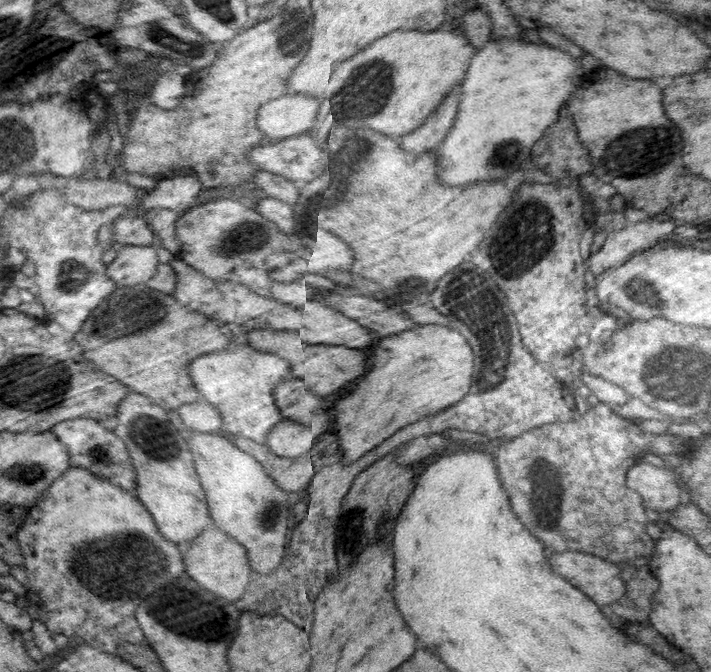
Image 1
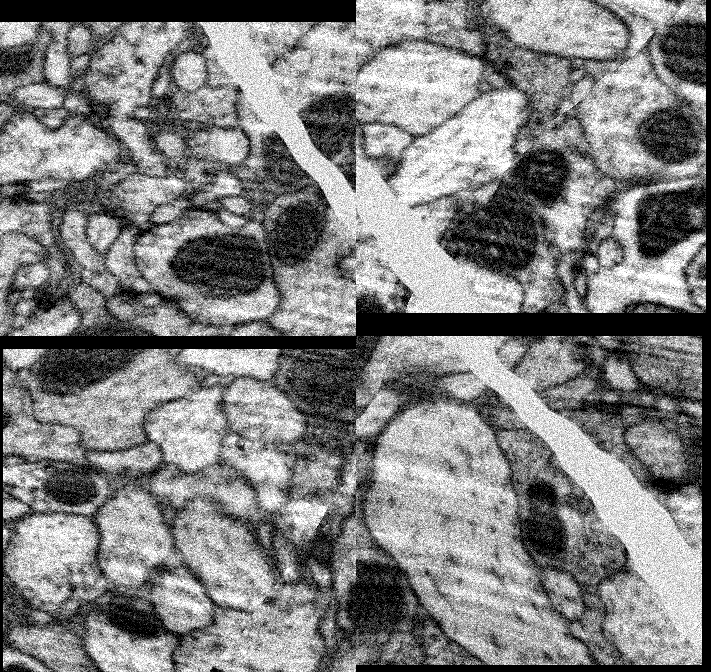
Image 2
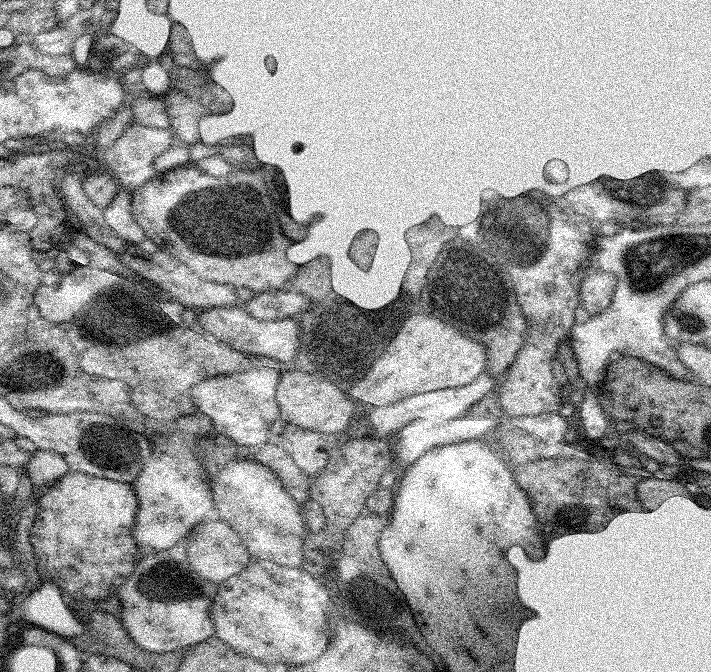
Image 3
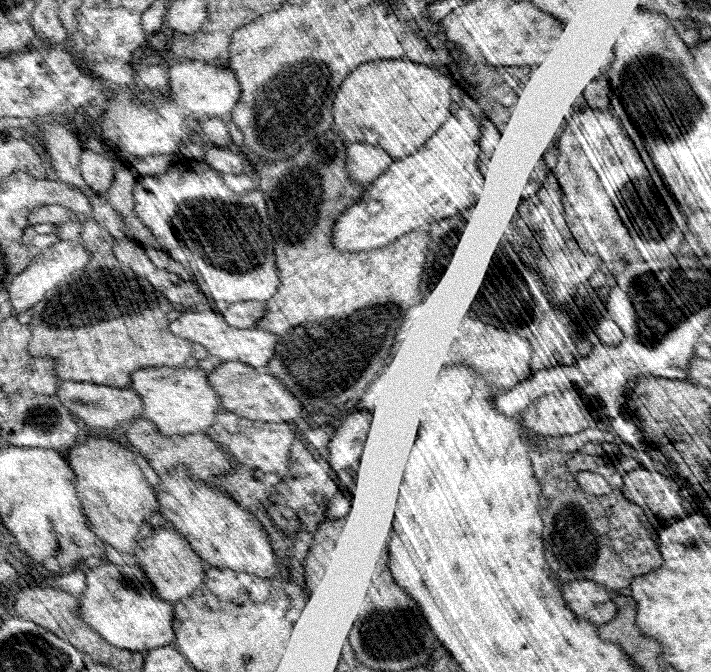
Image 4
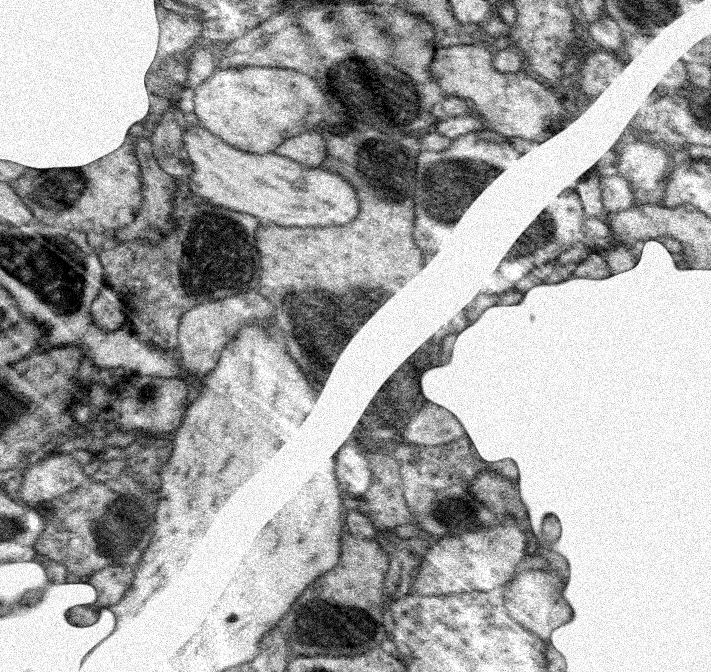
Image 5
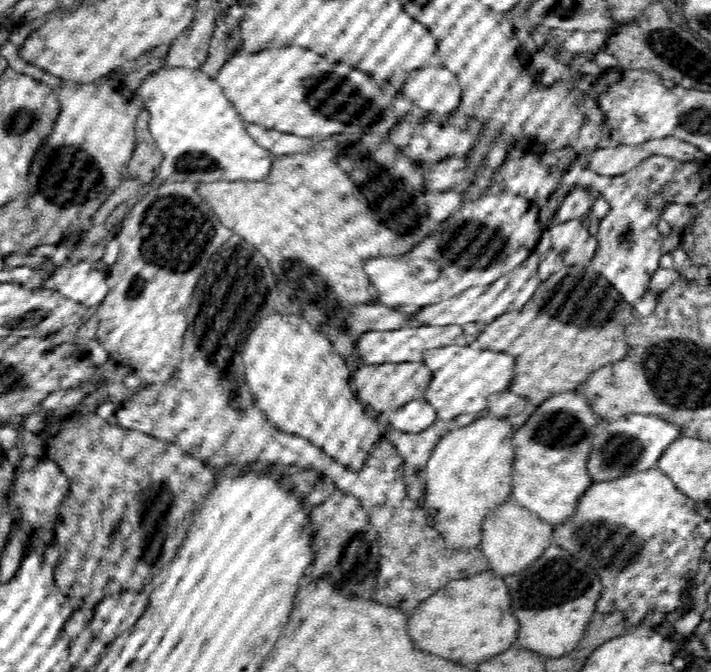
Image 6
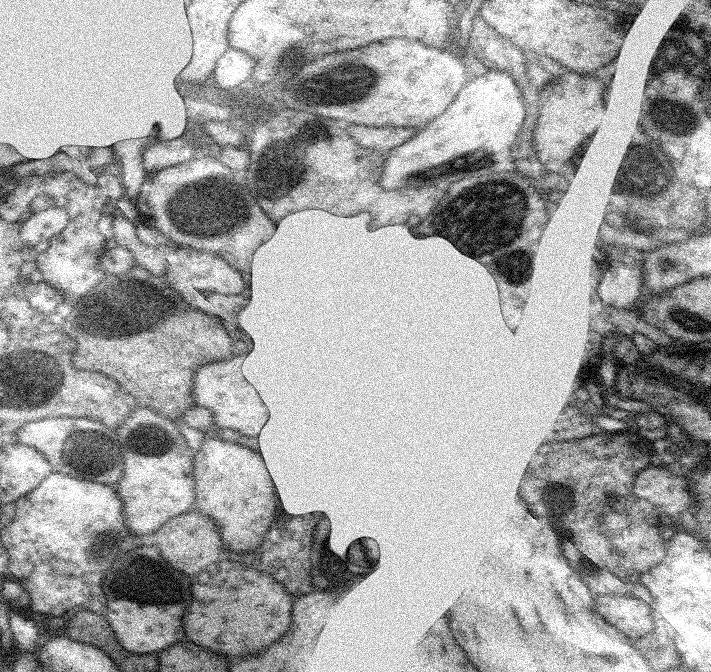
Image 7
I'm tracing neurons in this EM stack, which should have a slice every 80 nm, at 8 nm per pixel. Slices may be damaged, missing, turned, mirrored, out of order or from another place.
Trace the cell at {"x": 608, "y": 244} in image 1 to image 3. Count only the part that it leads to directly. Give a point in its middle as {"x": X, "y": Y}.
{"x": 598, "y": 290}

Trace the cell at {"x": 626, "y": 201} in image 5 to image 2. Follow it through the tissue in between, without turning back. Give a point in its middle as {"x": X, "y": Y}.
{"x": 102, "y": 227}

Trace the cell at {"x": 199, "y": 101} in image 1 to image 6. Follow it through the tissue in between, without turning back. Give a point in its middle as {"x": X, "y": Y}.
{"x": 494, "y": 78}

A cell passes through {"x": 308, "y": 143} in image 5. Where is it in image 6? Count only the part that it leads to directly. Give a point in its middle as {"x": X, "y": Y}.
{"x": 279, "y": 144}

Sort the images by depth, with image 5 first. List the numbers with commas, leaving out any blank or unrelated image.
5, 4, 2, 3, 7, 6, 1

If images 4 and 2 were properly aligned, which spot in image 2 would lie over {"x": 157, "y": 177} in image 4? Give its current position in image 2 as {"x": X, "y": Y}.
{"x": 158, "y": 225}

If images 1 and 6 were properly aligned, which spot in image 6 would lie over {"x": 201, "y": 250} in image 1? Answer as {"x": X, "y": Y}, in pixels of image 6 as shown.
{"x": 508, "y": 249}

